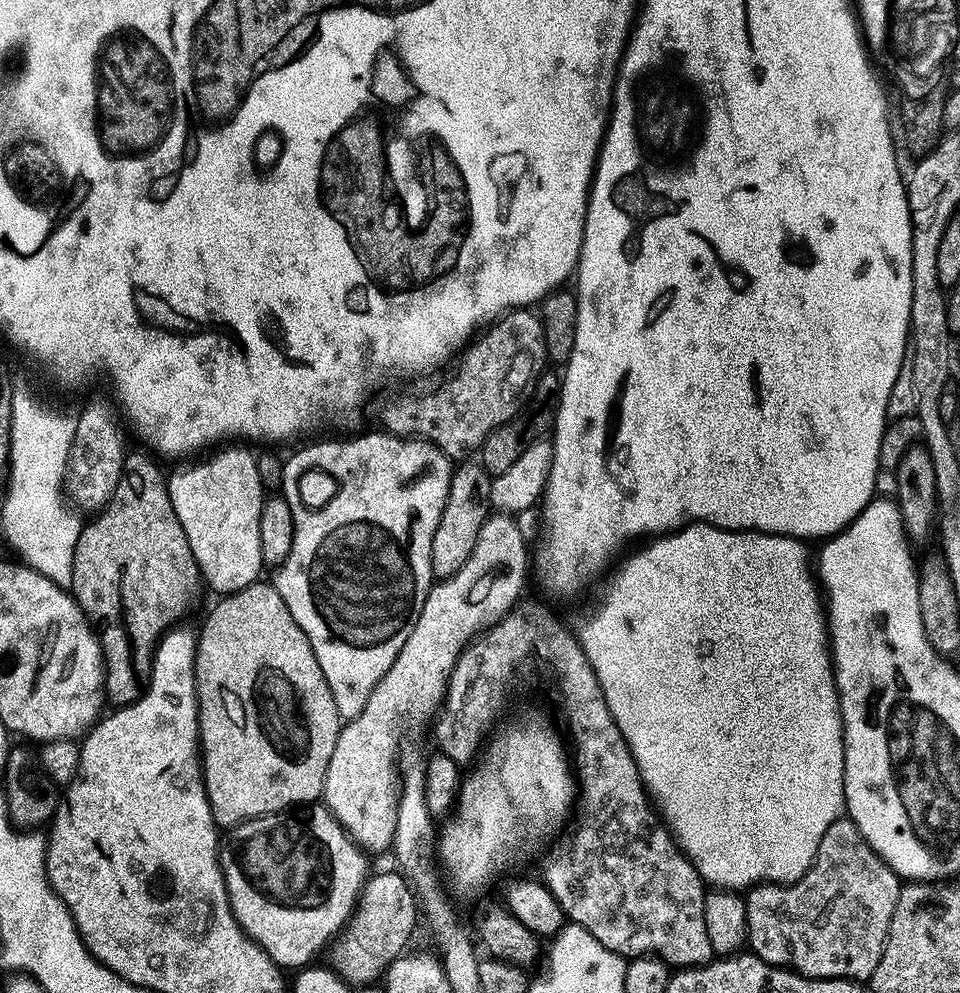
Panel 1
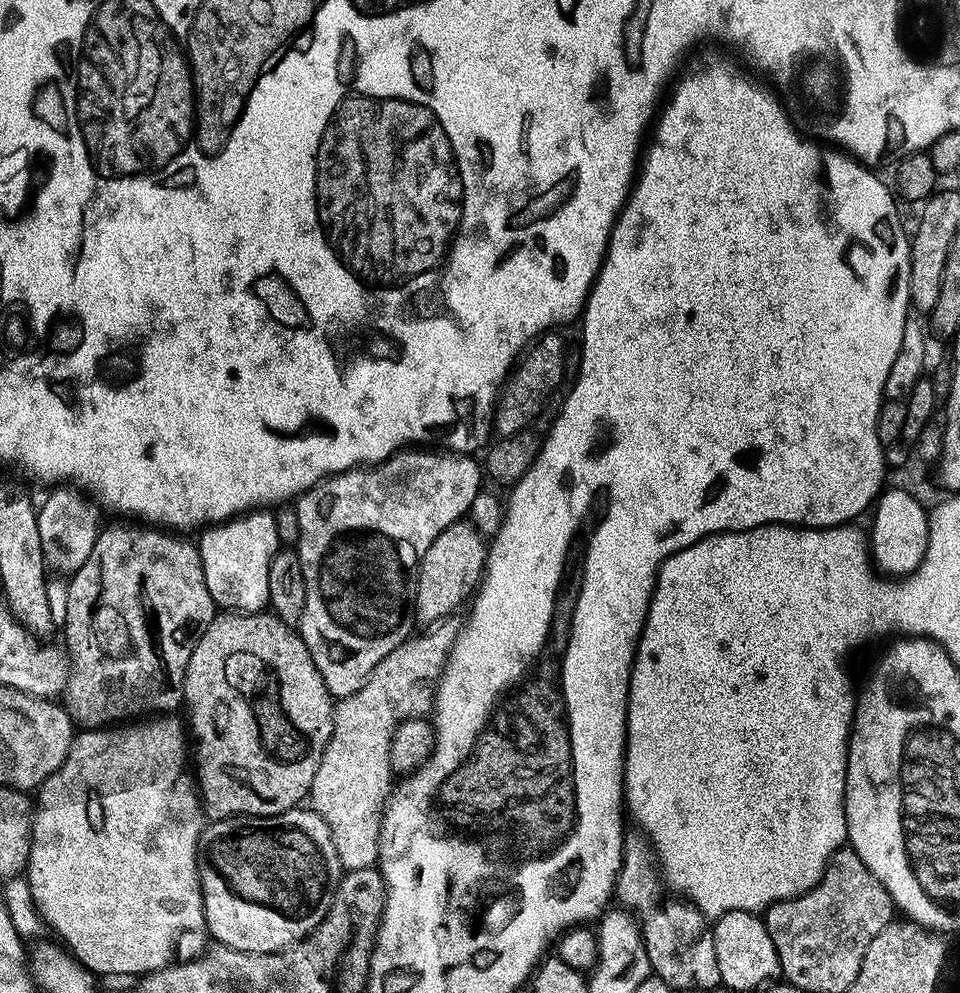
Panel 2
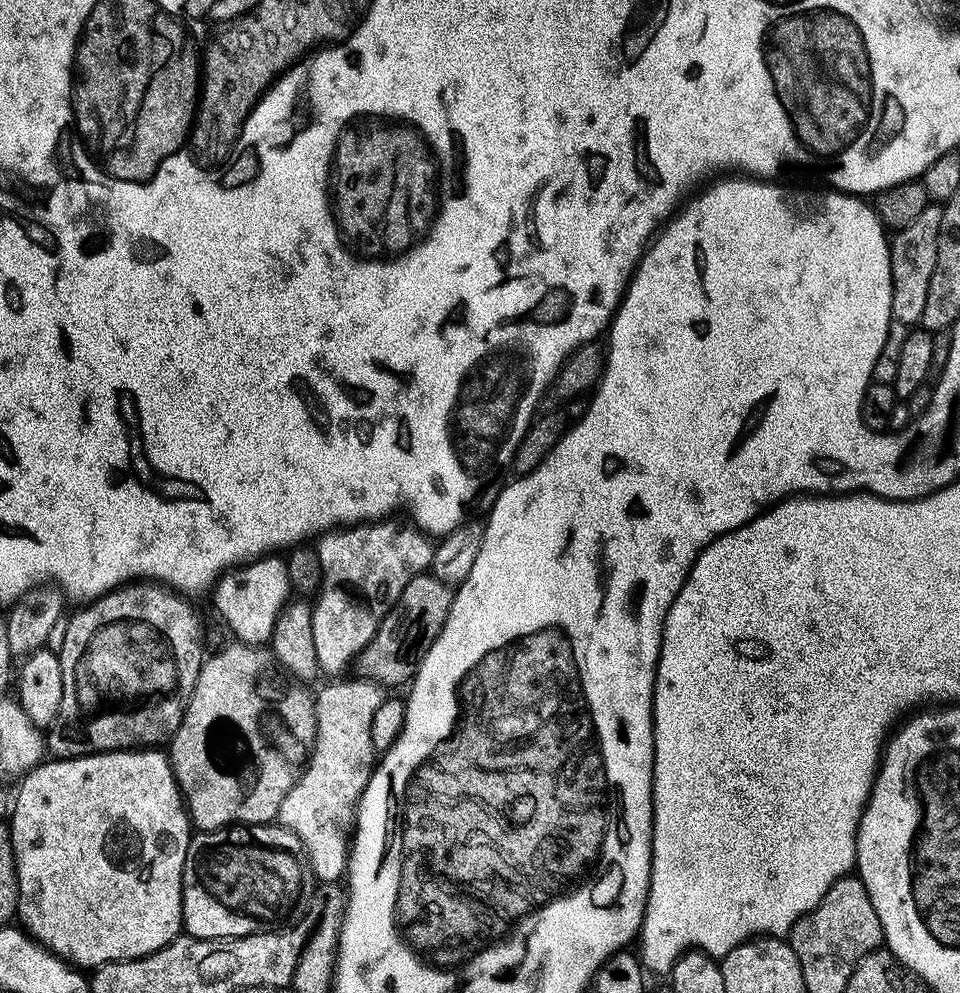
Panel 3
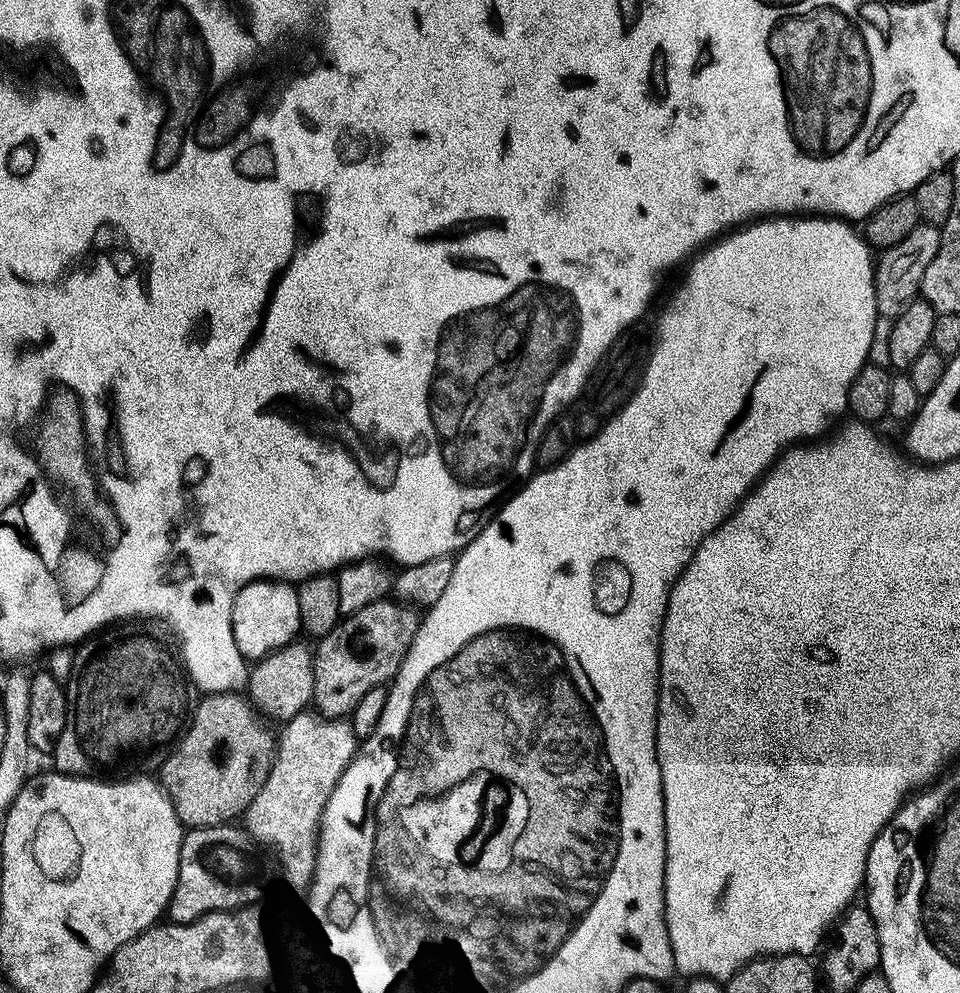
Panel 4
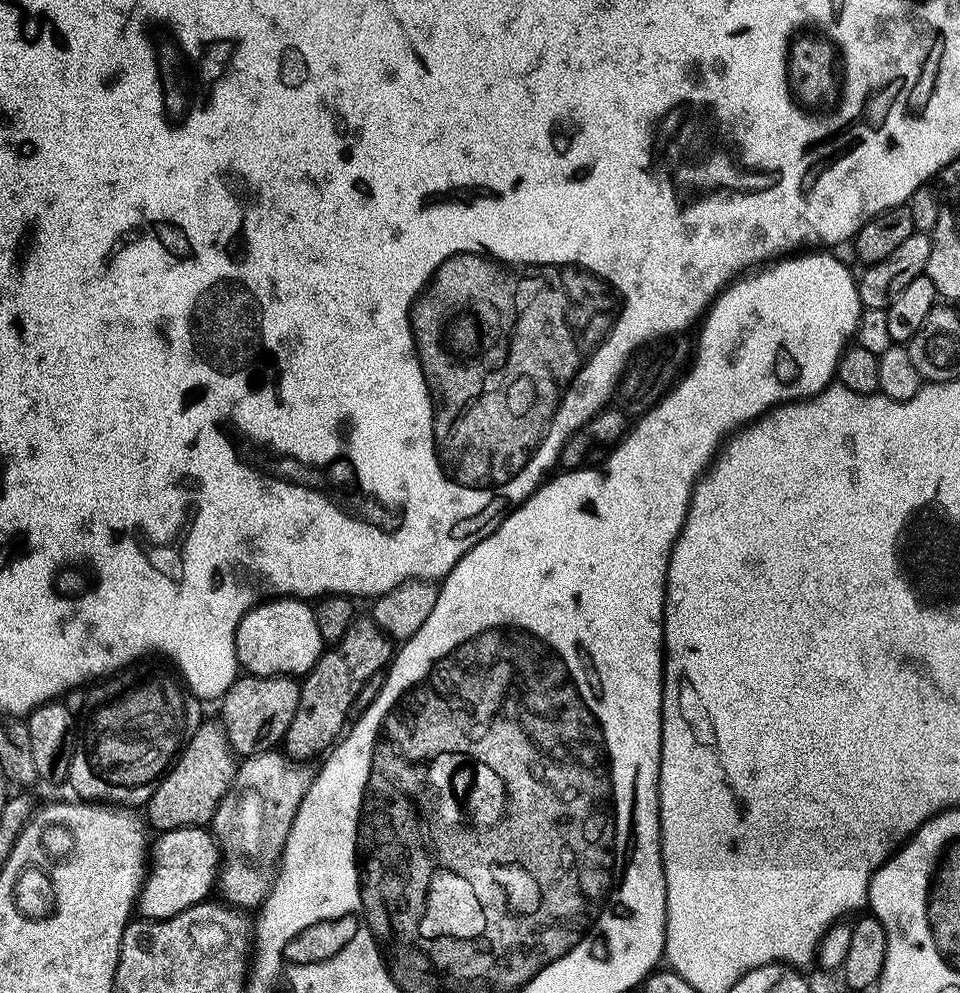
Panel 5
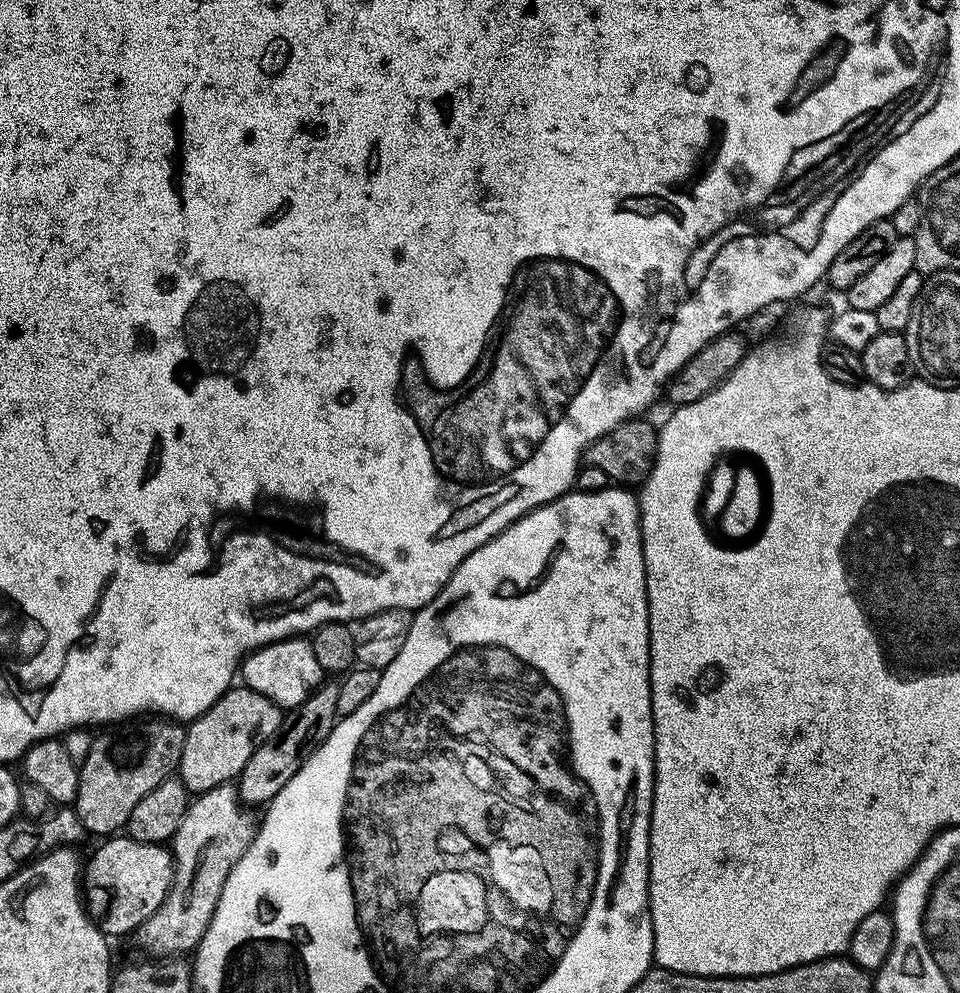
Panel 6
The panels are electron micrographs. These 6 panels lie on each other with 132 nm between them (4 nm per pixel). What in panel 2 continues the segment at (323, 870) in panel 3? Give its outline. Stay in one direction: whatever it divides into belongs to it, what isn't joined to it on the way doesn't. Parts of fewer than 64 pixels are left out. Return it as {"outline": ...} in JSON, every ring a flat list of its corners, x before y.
{"outline":[[442,620,421,631,421,636,413,635,374,666,368,681,357,692,336,704,334,730,318,774,314,774,310,807,330,826,341,869,366,870,380,859,380,822,394,787,390,764,392,739,403,720,424,718,433,711,440,676,461,629,454,621]]}

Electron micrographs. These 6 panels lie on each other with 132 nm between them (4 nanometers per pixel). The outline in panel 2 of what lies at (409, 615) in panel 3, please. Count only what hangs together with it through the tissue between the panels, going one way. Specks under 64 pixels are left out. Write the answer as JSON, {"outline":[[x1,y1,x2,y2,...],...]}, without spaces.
{"outline":[[461,518,442,530,442,534,430,542,430,550,422,554,416,583,416,624,435,626,456,614,452,612,458,611,464,603,465,607,483,577,487,558,485,537,467,519]]}

